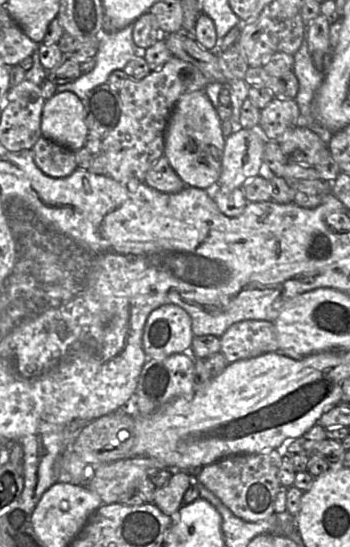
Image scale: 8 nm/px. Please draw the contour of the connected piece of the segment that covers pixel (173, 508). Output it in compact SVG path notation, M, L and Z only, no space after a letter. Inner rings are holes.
M186 471L172 474L170 480L161 488L156 488L154 503L163 513L172 516L173 521L183 505L182 500L187 489L194 485L194 476Z

